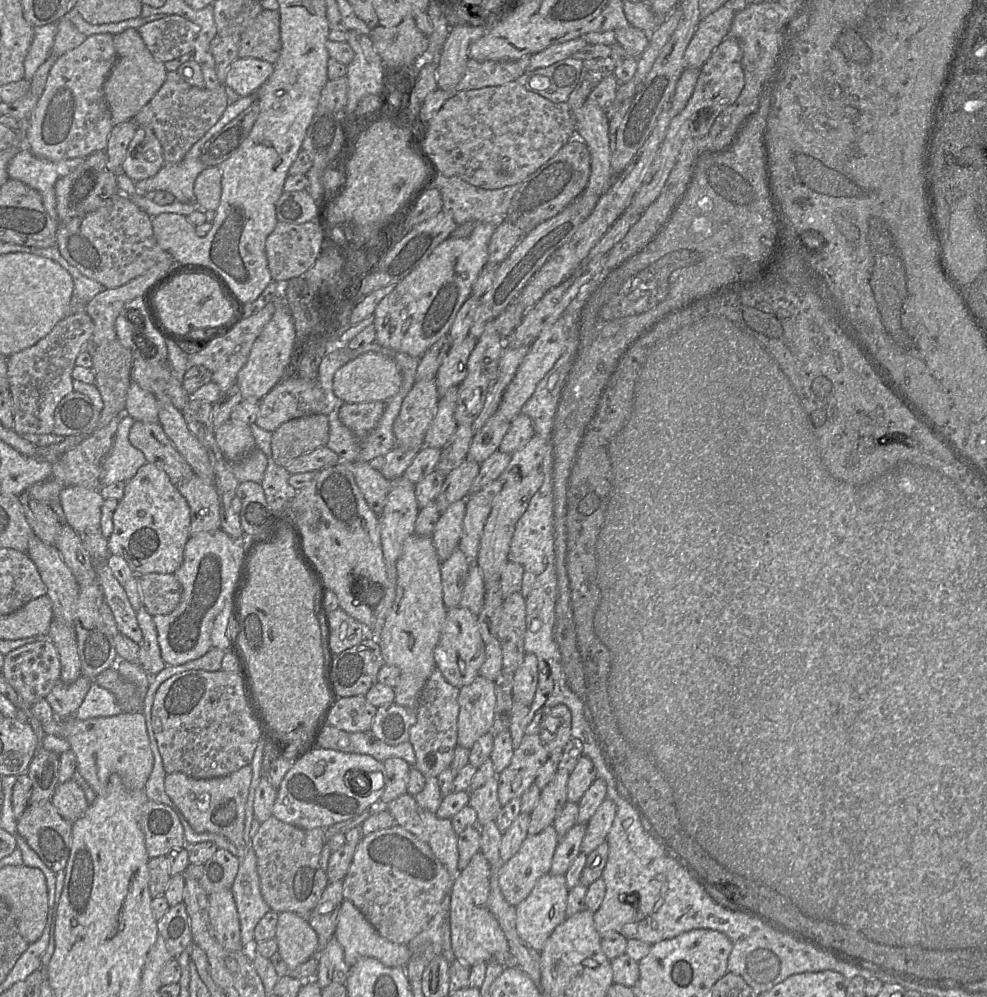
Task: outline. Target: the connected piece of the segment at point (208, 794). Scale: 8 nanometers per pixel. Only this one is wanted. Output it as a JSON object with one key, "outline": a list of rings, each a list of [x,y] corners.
{"outline":[[[250,764],[227,776],[216,778],[197,779],[181,772],[170,773],[165,777],[164,788],[194,831],[222,835],[237,848],[245,849],[243,832],[251,779],[252,766]]]}

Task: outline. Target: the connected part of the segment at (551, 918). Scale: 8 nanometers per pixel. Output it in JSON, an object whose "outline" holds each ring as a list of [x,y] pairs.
{"outline":[[[547,873],[538,879],[530,894],[515,906],[516,930],[521,939],[536,951],[541,952],[550,934],[567,917],[566,908],[569,890],[565,875]]]}

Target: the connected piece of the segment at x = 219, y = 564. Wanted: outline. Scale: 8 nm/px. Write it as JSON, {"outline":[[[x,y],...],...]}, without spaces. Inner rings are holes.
{"outline":[[[221,528],[213,532],[200,532],[189,538],[184,549],[183,563],[174,573],[182,585],[181,600],[171,613],[153,616],[161,656],[166,666],[181,665],[198,659],[212,648],[214,621],[230,601],[245,539],[234,539]]]}

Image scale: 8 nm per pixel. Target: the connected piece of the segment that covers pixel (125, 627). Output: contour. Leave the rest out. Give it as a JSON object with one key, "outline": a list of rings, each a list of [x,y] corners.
{"outline":[[[107,563],[96,565],[96,572],[119,631],[132,641],[140,644],[143,634],[138,625],[137,611],[132,607],[124,587],[113,575]]]}

